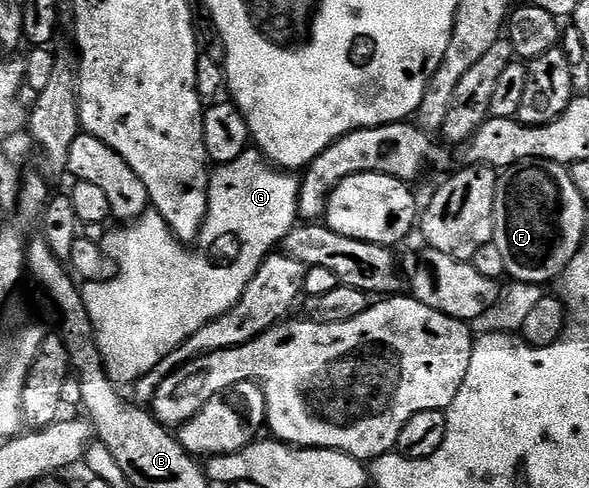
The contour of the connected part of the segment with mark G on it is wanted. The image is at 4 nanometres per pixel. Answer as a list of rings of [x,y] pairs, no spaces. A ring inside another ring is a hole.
[[[247,149],[239,157],[235,157],[235,161],[230,163],[222,163],[212,168],[209,177],[209,208],[207,209],[207,217],[205,224],[201,227],[201,235],[196,241],[196,249],[190,249],[188,246],[181,245],[175,248],[175,240],[169,230],[169,227],[163,221],[163,217],[159,214],[153,213],[148,216],[149,223],[157,230],[157,235],[153,231],[149,231],[144,235],[145,222],[144,218],[135,219],[126,222],[118,231],[110,230],[105,236],[103,242],[103,250],[110,260],[115,264],[115,274],[106,279],[105,282],[94,283],[86,282],[81,287],[81,296],[87,305],[87,313],[91,313],[91,321],[93,328],[97,334],[97,344],[101,350],[101,356],[105,362],[105,372],[109,374],[110,379],[118,385],[136,384],[137,380],[141,378],[142,374],[147,371],[152,371],[166,355],[174,354],[180,348],[185,340],[190,339],[196,331],[203,325],[207,325],[211,320],[218,319],[222,313],[227,309],[231,309],[239,301],[239,297],[243,297],[243,293],[247,289],[247,285],[255,277],[255,273],[261,268],[261,262],[265,260],[268,255],[274,250],[273,247],[280,244],[287,237],[287,233],[298,222],[299,216],[297,213],[297,202],[299,201],[299,189],[301,184],[296,174],[290,173],[285,169],[275,169],[273,164],[256,149]]]

